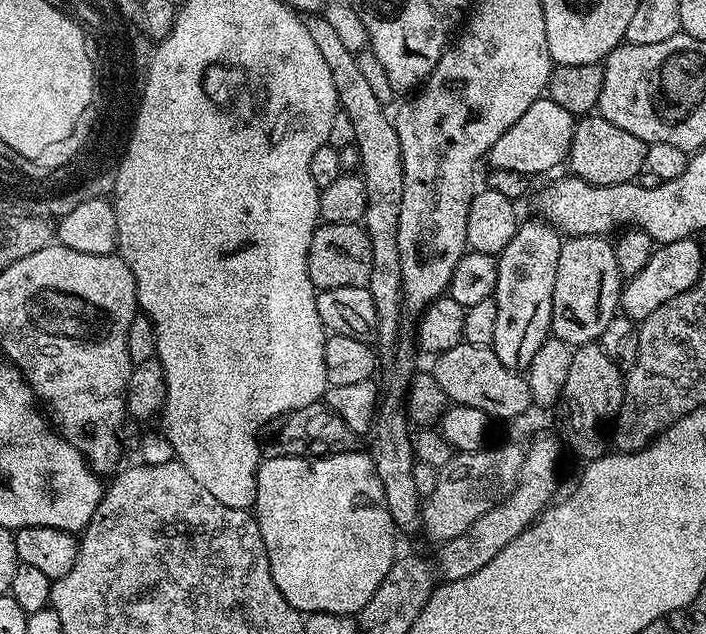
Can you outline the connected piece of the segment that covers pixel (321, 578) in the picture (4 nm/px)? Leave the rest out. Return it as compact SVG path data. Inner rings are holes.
M357 450L355 452L343 452L333 456L283 456L282 458L261 459L256 469L256 502L254 505L254 515L262 542L266 546L266 554L270 558L270 574L274 578L274 586L294 606L301 614L311 614L313 612L325 612L326 614L338 614L339 616L355 617L374 598L374 590L382 586L382 578L390 574L390 566L398 559L396 552L396 536L398 525L390 518L390 510L386 502L386 494L382 490L380 475L376 472L376 463L367 451Z

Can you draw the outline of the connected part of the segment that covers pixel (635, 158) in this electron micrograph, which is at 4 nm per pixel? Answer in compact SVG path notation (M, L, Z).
M589 114L576 120L576 129L570 142L566 168L569 173L598 186L630 184L645 171L648 145L642 138L634 138L614 122L599 114Z

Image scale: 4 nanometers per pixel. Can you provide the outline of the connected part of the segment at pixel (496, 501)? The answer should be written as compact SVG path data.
M500 444L497 448L485 446L473 452L456 452L447 468L440 472L434 494L423 501L419 523L424 523L424 532L435 542L453 540L462 534L482 514L498 506L511 496L520 477L525 449L516 444Z

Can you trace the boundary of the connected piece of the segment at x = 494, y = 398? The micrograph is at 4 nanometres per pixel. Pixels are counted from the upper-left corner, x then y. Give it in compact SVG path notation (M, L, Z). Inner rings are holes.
M459 344L454 350L446 350L435 357L436 365L430 368L432 377L442 386L452 404L474 406L489 418L512 420L533 407L532 394L527 379L521 373L510 370L498 362L498 354L483 344Z

